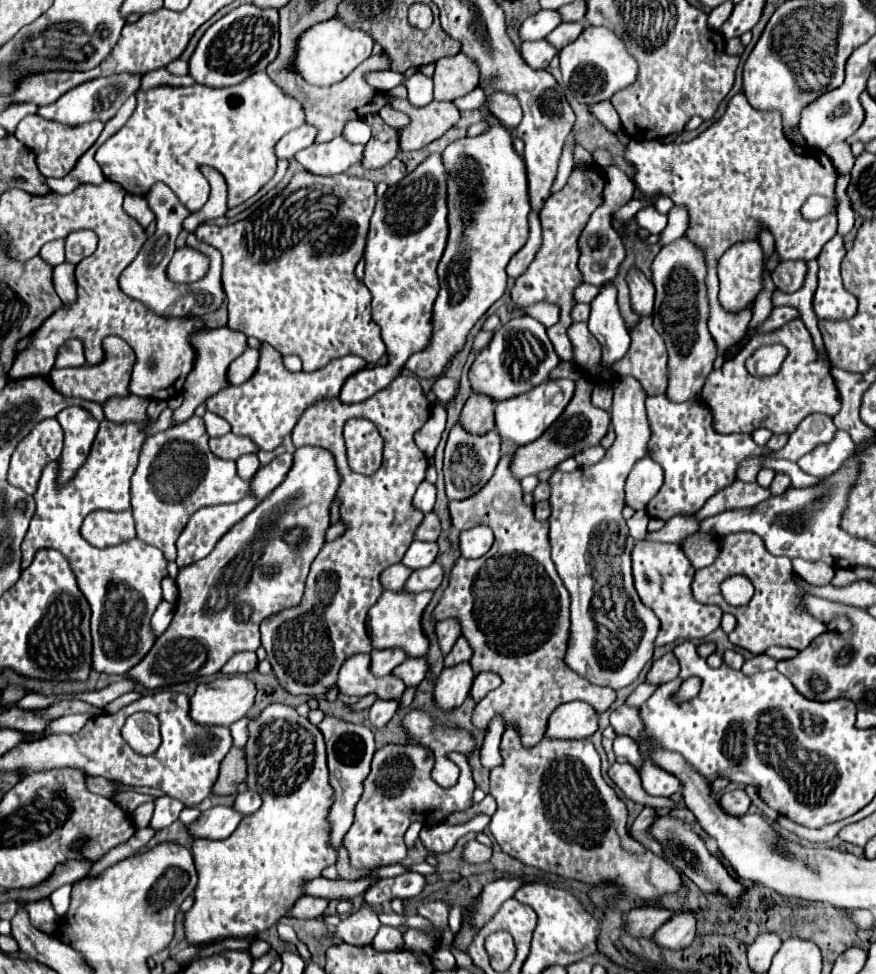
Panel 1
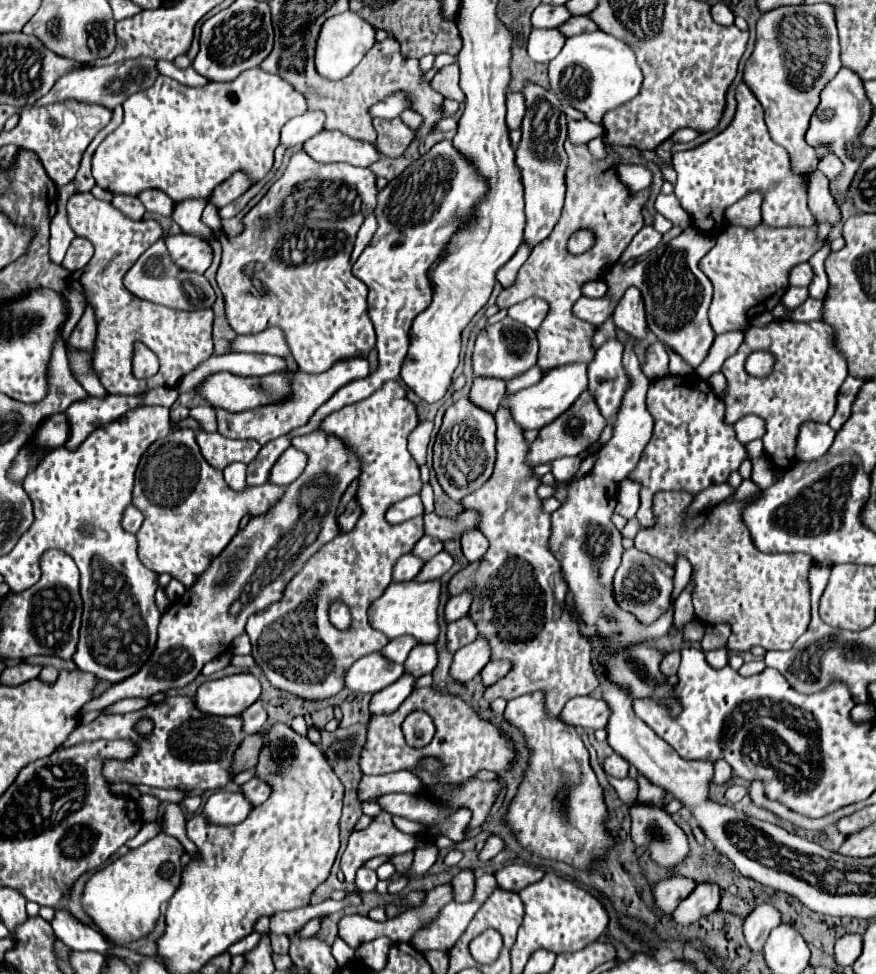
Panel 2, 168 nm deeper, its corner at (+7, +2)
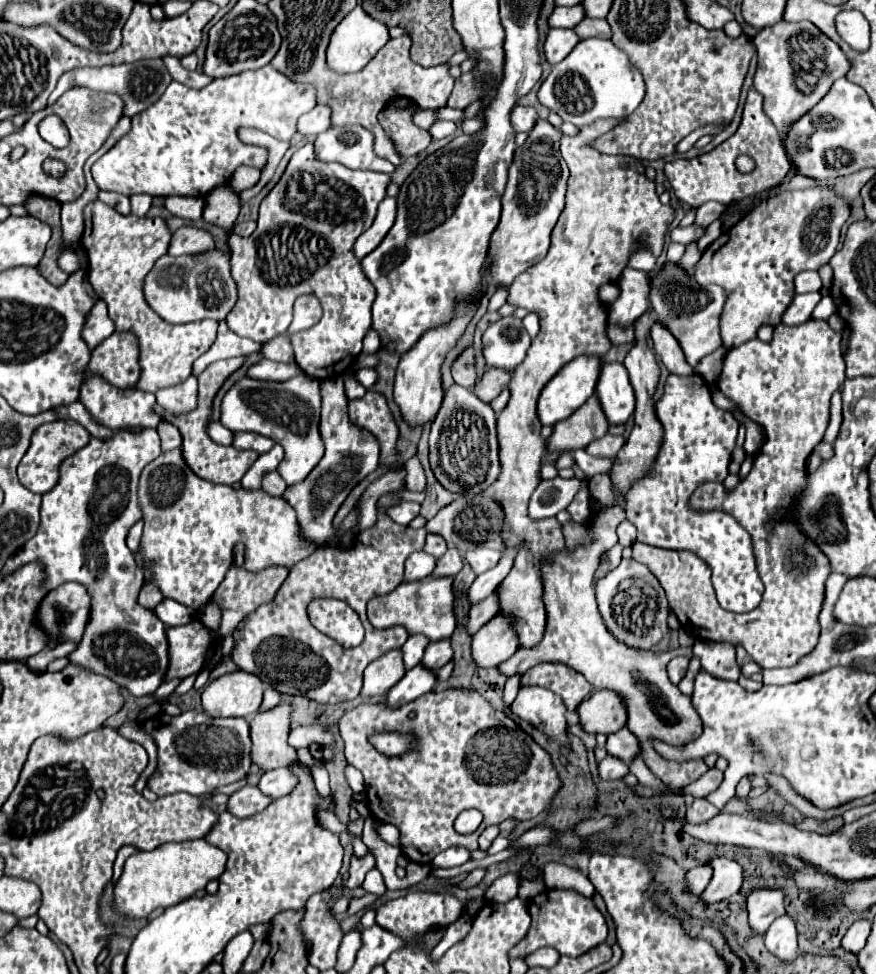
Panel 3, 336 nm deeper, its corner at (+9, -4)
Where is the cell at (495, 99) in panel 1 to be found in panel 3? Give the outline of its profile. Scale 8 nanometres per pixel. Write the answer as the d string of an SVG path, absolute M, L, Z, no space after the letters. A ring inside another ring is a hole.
M517 105L511 113L511 121L513 121L513 127L515 131L531 131L537 123L537 111L533 107L523 107L523 105Z

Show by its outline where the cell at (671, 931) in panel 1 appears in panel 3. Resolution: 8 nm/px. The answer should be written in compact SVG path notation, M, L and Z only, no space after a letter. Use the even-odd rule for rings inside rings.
M715 857L715 859L711 859L711 867L713 867L713 879L701 895L705 905L723 901L723 899L739 893L741 883L743 883L743 867L737 861L725 859L725 857Z

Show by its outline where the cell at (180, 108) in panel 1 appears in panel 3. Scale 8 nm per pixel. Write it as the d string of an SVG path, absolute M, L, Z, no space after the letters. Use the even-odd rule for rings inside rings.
M271 65L257 71L243 71L241 75L231 75L225 79L213 79L203 89L191 89L173 81L163 97L143 113L133 117L131 131L109 149L95 165L93 177L103 191L117 191L123 195L149 193L155 197L169 195L189 195L205 197L213 187L229 183L233 171L241 165L263 169L267 161L267 151L261 147L245 145L237 137L239 127L255 127L269 133L275 139L289 141L297 133L297 119L317 105L315 87L293 83L289 77L281 75Z

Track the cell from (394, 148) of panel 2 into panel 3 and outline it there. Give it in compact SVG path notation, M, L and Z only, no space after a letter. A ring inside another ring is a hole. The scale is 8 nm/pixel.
M385 107L379 113L379 123L391 135L397 151L403 157L411 157L427 149L431 143L431 133L413 123L413 113L407 107Z

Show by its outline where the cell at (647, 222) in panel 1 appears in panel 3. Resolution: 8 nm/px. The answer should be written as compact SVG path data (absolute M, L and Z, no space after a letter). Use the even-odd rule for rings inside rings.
M689 225L689 227L677 227L671 231L671 241L677 241L677 243L683 243L683 245L689 245L689 243L697 243L705 233L705 227L699 227L699 225Z

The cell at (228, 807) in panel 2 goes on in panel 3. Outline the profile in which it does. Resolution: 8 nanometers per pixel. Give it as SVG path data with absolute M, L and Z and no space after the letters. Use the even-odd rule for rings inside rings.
M245 785L243 789L235 791L229 797L229 807L227 809L235 817L245 819L245 817L251 817L255 813L261 813L269 803L271 803L271 799L267 795L263 795L257 785Z

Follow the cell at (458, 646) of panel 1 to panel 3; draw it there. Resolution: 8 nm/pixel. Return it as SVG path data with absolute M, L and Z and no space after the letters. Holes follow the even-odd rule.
M493 591L489 597L485 597L483 601L475 603L469 611L469 621L467 621L467 631L473 635L479 631L481 625L485 625L489 619L493 619L499 611L499 603L497 603L497 591Z

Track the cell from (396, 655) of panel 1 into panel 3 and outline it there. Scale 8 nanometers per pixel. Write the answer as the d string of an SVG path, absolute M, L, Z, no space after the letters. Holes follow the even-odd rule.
M411 635L405 641L405 645L401 649L403 649L403 659L405 659L407 669L413 669L415 665L421 663L427 645L429 645L429 639L425 635Z

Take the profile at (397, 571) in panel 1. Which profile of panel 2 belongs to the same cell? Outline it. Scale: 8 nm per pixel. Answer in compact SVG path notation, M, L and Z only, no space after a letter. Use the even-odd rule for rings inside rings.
M407 553L403 555L397 563L395 563L395 569L393 569L393 581L411 581L419 569L423 567L423 561L417 559L415 555Z

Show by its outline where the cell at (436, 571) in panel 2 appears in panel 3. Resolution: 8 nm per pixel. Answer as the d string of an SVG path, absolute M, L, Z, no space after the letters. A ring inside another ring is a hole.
M447 549L447 553L437 559L437 567L433 571L433 577L453 577L461 571L463 567L463 557L457 549Z

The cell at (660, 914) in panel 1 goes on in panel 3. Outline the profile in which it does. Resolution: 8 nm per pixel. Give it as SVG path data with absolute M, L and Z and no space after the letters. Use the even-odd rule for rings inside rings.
M701 865L701 867L693 867L687 875L687 885L691 889L691 893L699 895L705 891L705 887L709 885L709 879L713 875L713 869L709 865Z

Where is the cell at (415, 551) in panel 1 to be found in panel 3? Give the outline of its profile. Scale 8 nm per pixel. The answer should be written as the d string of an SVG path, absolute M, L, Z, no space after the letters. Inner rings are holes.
M427 533L427 543L425 543L425 549L423 551L431 553L435 559L439 559L447 551L447 543L445 543L445 539L441 539L441 535Z

